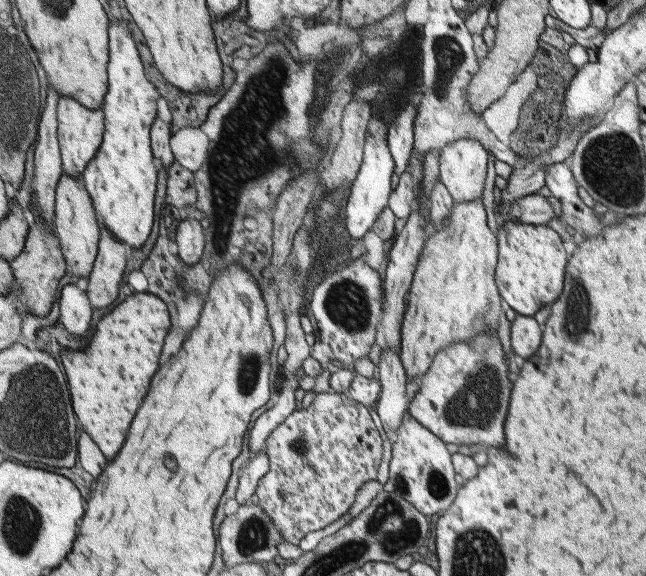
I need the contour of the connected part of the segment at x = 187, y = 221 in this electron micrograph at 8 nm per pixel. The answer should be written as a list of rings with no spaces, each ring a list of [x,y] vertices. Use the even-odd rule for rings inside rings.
[[[184,218],[177,229],[177,243],[180,256],[189,264],[195,265],[203,260],[208,244],[206,229],[196,218]]]

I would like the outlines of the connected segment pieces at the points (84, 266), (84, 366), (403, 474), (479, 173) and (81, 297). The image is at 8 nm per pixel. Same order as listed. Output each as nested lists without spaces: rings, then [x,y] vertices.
[[[64,175],[58,187],[56,228],[60,235],[64,254],[68,259],[68,270],[80,277],[89,277],[99,260],[100,243],[103,237],[102,220],[85,180]]]
[[[134,291],[100,322],[88,350],[78,352],[64,348],[62,360],[70,374],[76,412],[80,414],[82,426],[94,436],[110,460],[122,452],[132,422],[160,370],[166,338],[172,330],[170,310],[159,295]]]
[[[410,412],[402,417],[397,428],[396,442],[392,442],[388,480],[383,484],[384,491],[403,495],[422,514],[436,514],[448,510],[455,501],[457,490],[456,471],[446,443],[433,432],[424,428]]]
[[[459,138],[440,152],[440,178],[453,202],[470,202],[482,197],[488,152],[475,138]]]
[[[76,283],[66,285],[61,297],[62,315],[60,323],[64,324],[70,334],[86,336],[94,320],[94,303],[87,290],[78,288]]]

